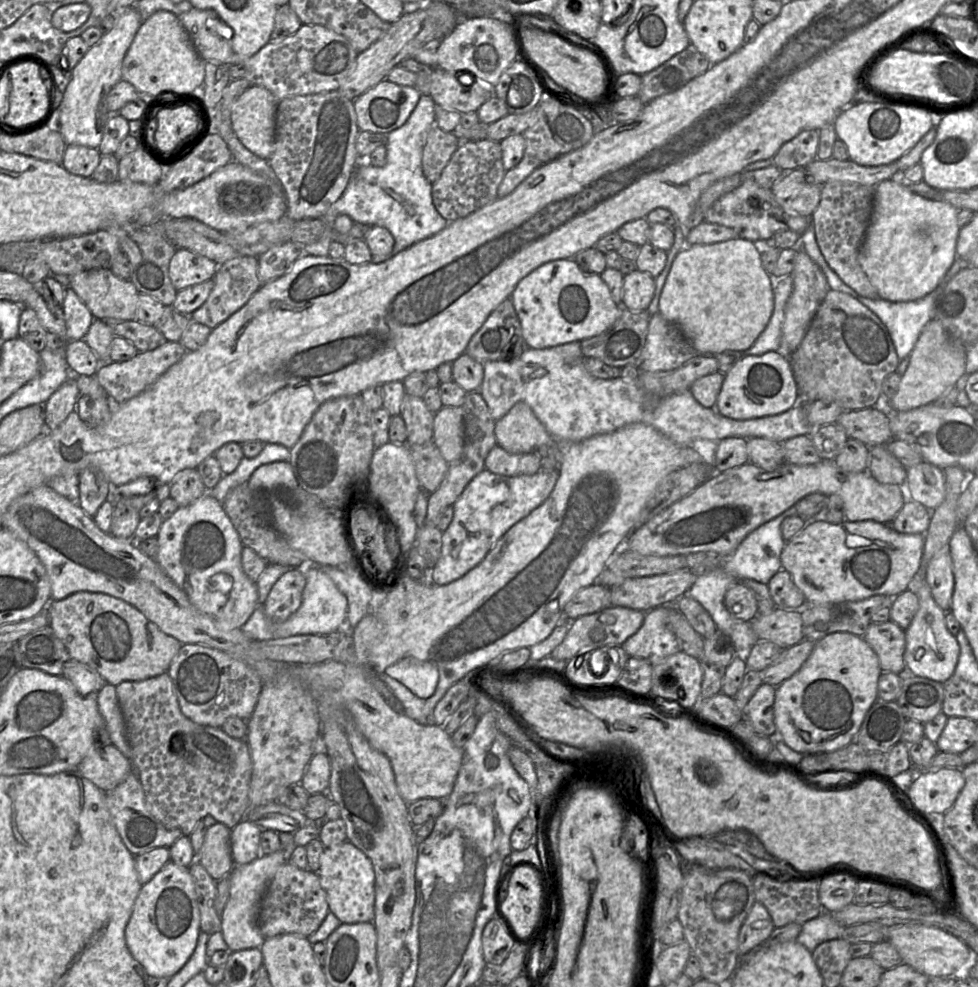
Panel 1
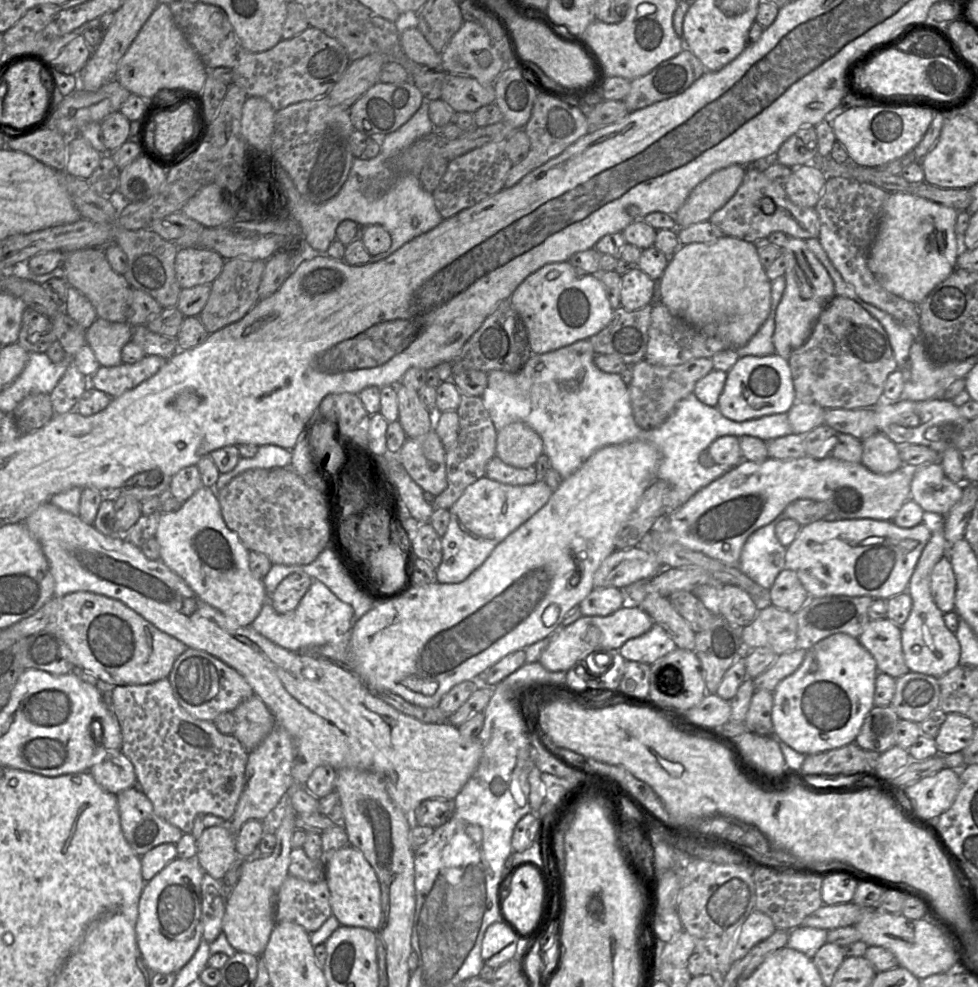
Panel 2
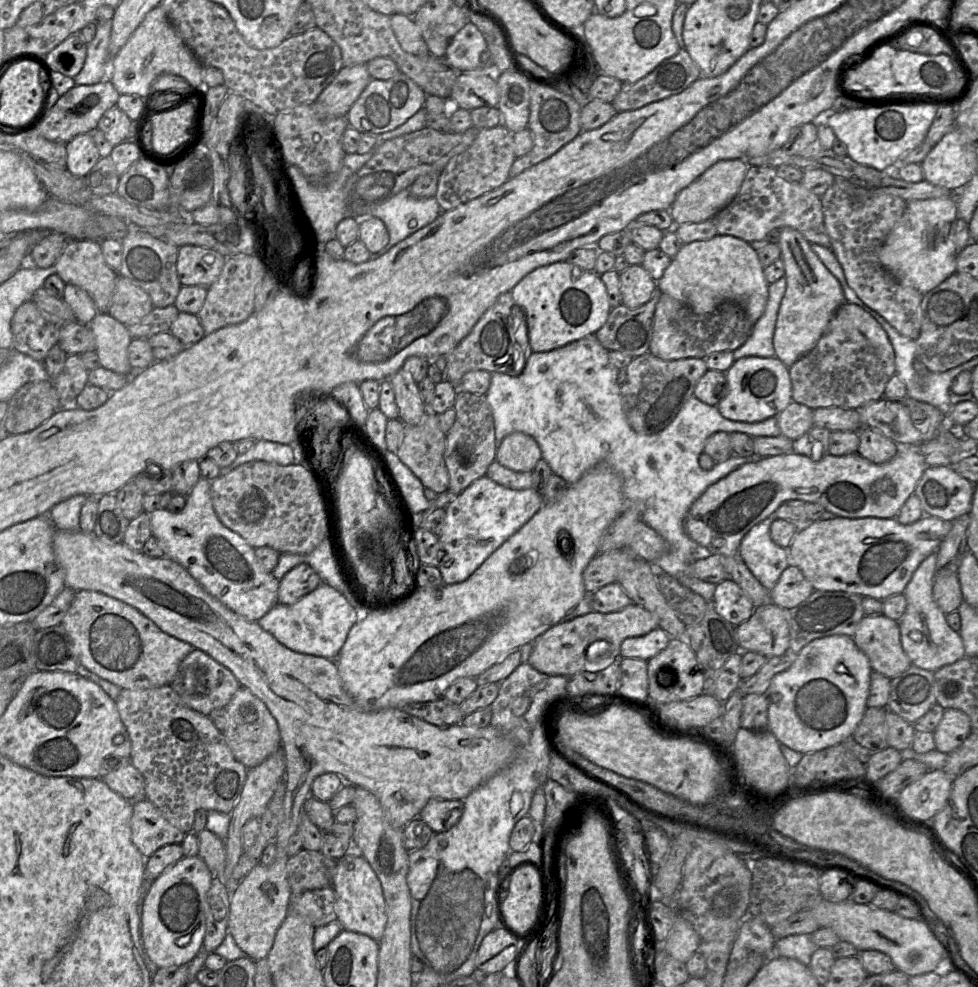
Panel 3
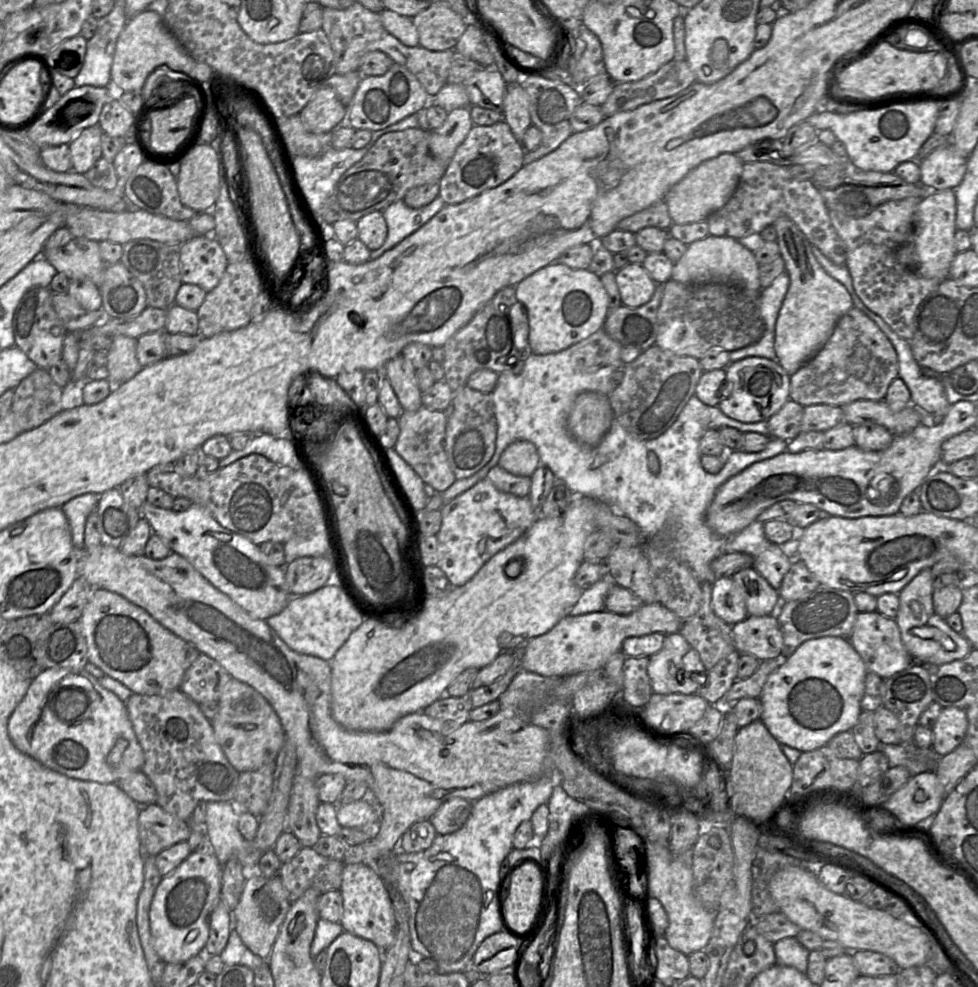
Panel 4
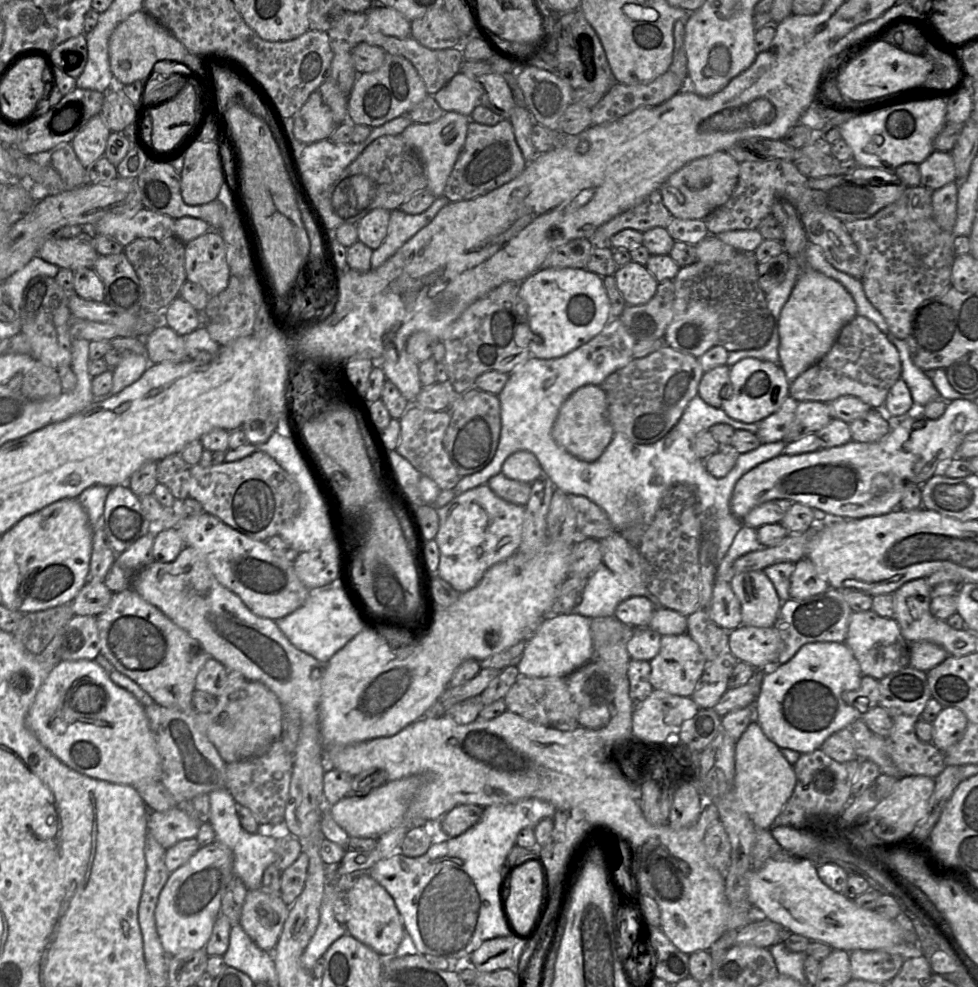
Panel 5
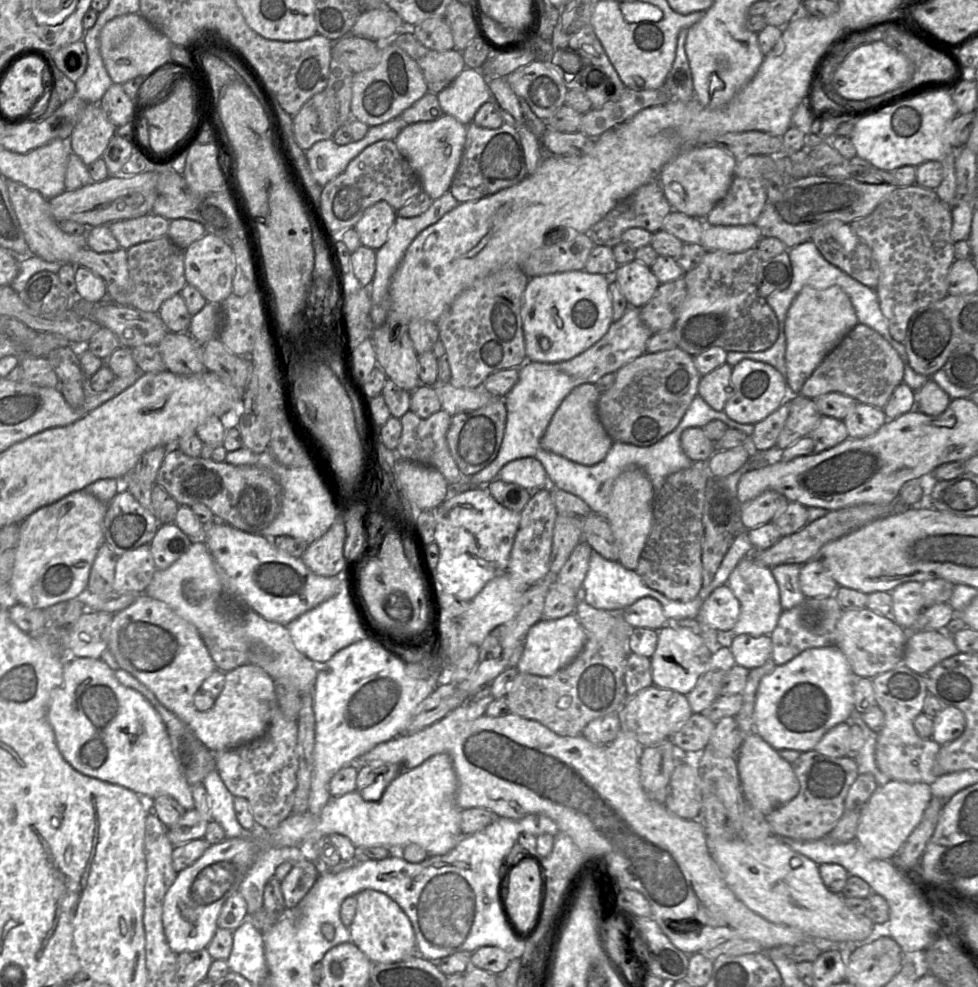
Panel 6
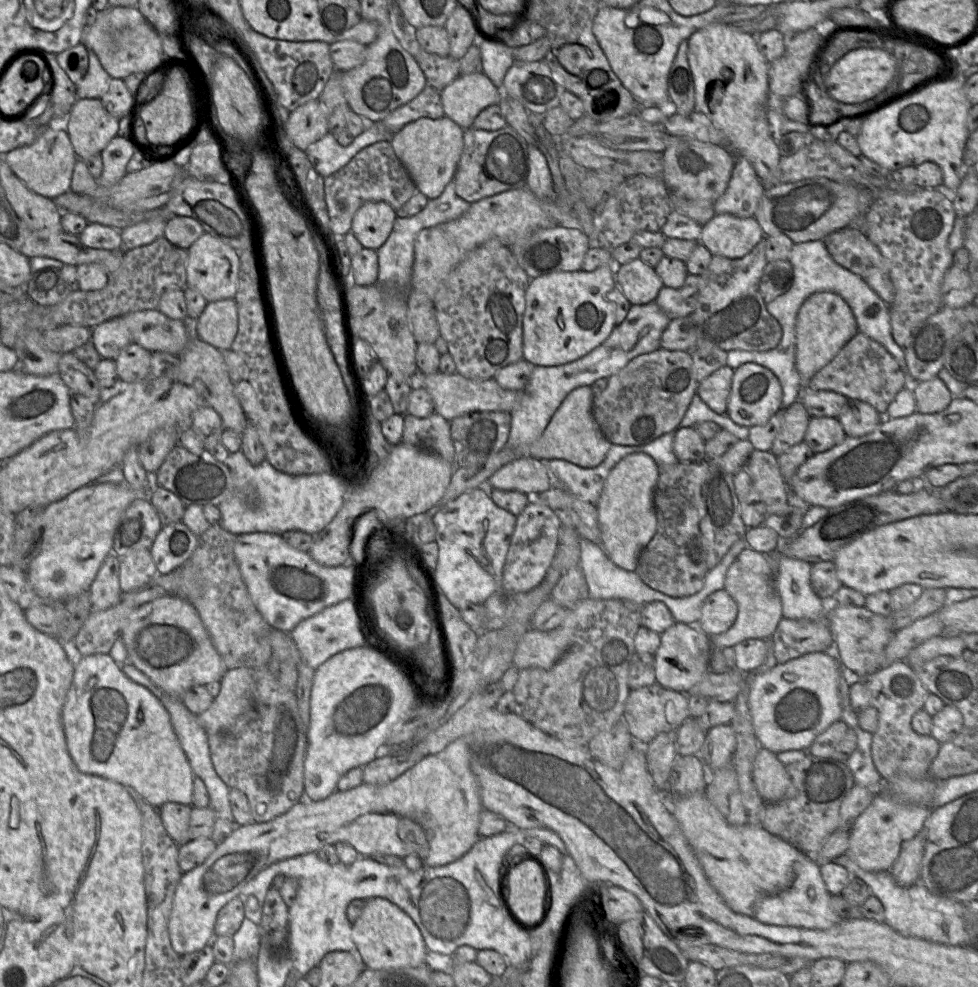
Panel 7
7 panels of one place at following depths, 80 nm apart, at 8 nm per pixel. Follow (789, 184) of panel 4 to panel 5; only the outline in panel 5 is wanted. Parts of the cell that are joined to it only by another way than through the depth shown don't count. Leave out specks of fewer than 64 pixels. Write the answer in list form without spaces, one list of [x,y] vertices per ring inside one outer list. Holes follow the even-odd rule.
[[[783,159],[744,161],[740,163],[737,185],[726,203],[716,208],[706,218],[709,234],[731,230],[757,229],[760,222],[771,214],[776,197],[784,197],[796,209],[810,244],[820,248],[826,260],[837,270],[861,280],[865,271],[865,259],[844,227],[844,223],[819,210],[815,205],[806,176],[800,173],[795,162]]]

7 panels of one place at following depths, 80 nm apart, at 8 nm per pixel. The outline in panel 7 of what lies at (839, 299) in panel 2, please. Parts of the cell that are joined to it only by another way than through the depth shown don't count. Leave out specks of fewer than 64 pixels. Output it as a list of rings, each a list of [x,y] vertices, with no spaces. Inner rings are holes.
[[[861,332],[847,342],[838,354],[806,383],[812,390],[833,391],[849,400],[866,402],[883,416],[886,416],[888,406],[905,385],[905,375],[894,357],[883,345]]]

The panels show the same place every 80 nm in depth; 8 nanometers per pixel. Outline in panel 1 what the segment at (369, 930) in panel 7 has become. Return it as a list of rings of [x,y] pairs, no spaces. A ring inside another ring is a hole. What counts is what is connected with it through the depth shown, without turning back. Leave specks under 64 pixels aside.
[[[351,842],[325,848],[318,871],[329,910],[343,924],[373,922],[375,917],[375,873],[370,859]]]

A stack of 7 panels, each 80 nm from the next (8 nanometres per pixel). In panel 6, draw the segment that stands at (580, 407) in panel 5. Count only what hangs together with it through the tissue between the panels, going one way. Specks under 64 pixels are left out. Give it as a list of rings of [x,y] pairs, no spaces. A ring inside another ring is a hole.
[[[592,383],[573,388],[553,414],[540,439],[540,446],[582,465],[594,465],[603,460],[614,441],[604,430],[596,413],[599,395]]]

